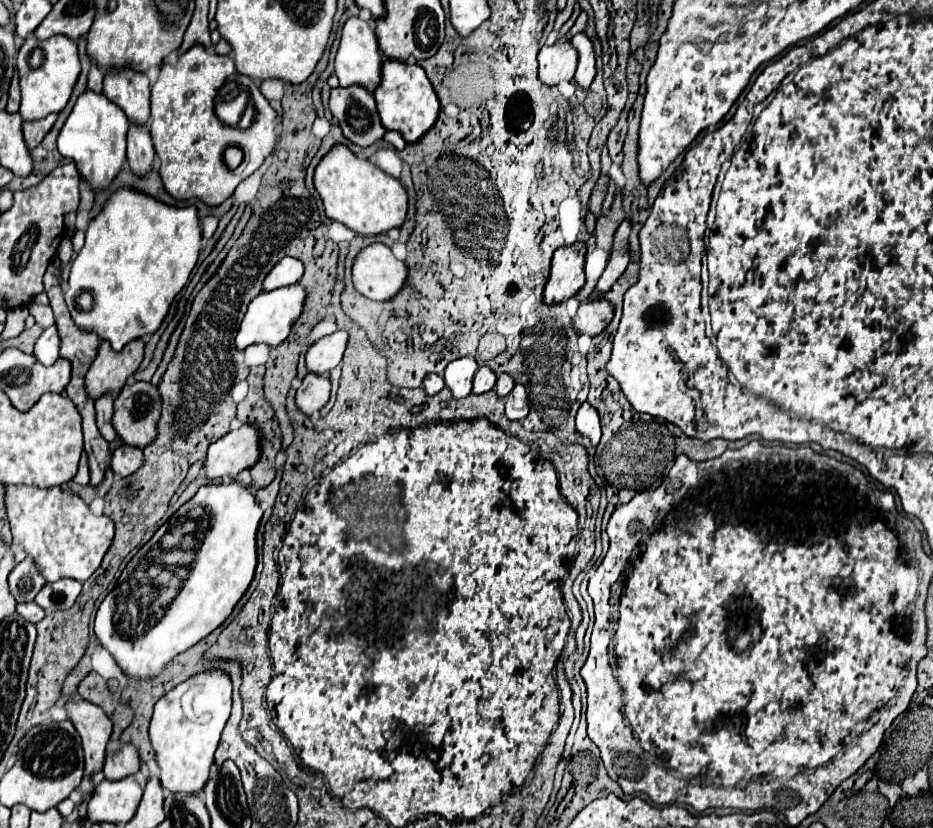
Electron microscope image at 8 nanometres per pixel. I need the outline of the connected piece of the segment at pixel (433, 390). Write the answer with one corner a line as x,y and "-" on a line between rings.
428,374
424,378
424,386
422,388
426,390
428,396
434,396
434,394
438,394
444,388
444,378
438,376
438,374

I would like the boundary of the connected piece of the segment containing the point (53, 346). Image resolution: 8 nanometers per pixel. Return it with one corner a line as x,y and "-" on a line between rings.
50,326
38,338
34,346
34,356
44,366
52,366
58,360
58,350
60,350
60,338
56,336
56,326

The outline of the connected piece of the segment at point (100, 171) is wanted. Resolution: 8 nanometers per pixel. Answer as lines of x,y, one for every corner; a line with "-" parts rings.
86,90
76,100
72,114
58,134
58,152
76,164
80,178
92,188
92,192
100,192
110,186
126,160
128,128
130,122
116,104
112,104
104,94

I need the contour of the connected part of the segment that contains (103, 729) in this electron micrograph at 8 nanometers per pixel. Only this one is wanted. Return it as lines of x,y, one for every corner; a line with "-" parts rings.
78,698
68,702
66,710
68,710
70,722
74,724
74,728
78,730
82,738
84,760
86,760
84,778
92,778
94,774
102,770
104,750
112,734
112,722
98,706
78,700

